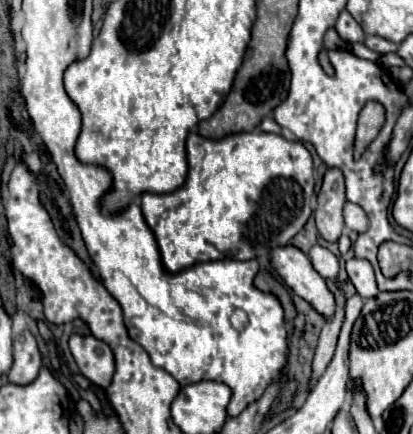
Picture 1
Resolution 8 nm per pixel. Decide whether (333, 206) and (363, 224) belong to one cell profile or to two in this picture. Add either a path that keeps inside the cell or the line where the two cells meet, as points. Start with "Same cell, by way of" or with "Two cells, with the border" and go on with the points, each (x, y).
Two cells, with the border (346, 230), (345, 221), (343, 218), (343, 206), (347, 201)

